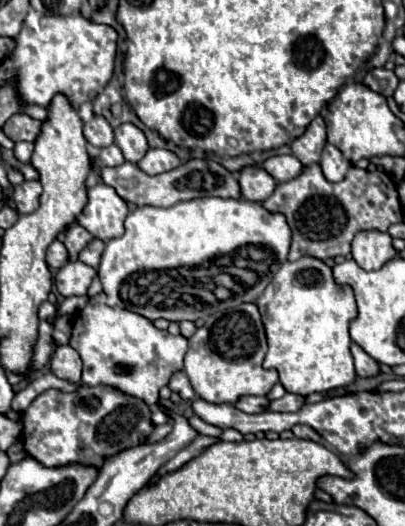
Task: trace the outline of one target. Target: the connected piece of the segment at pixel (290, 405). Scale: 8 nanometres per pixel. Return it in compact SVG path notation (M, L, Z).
M285 394L281 400L273 400L269 410L273 410L273 412L297 412L303 404L305 404L305 396Z

